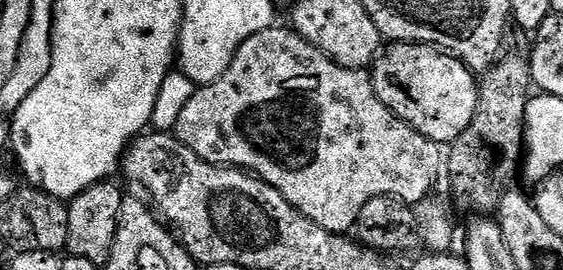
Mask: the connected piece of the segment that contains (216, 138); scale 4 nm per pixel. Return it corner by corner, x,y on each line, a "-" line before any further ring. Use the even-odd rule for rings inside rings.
279,26
266,27
261,33
246,39
236,49
229,69
225,69
225,73
220,79
195,89
175,119
175,128
173,128
175,138
189,149
193,149
193,153
197,153
197,157
201,157
207,163
246,169
252,175
273,185
273,189
277,189
277,193
281,193
281,197
285,197
285,201
289,201
289,205
293,205
302,215
309,217
309,221
321,225
321,229
326,231
350,232
355,226
361,209
365,209
365,205
369,205
369,201
382,195
392,196
408,205
417,205
422,199
426,199
428,195
432,194
436,190
435,182
439,179
439,170
441,173
445,167
445,155
440,144
429,141
424,135
414,131
408,123
397,118
381,101
381,97
377,97
373,81
366,70
354,71
337,65
321,49
317,49
309,41
302,39
294,29

